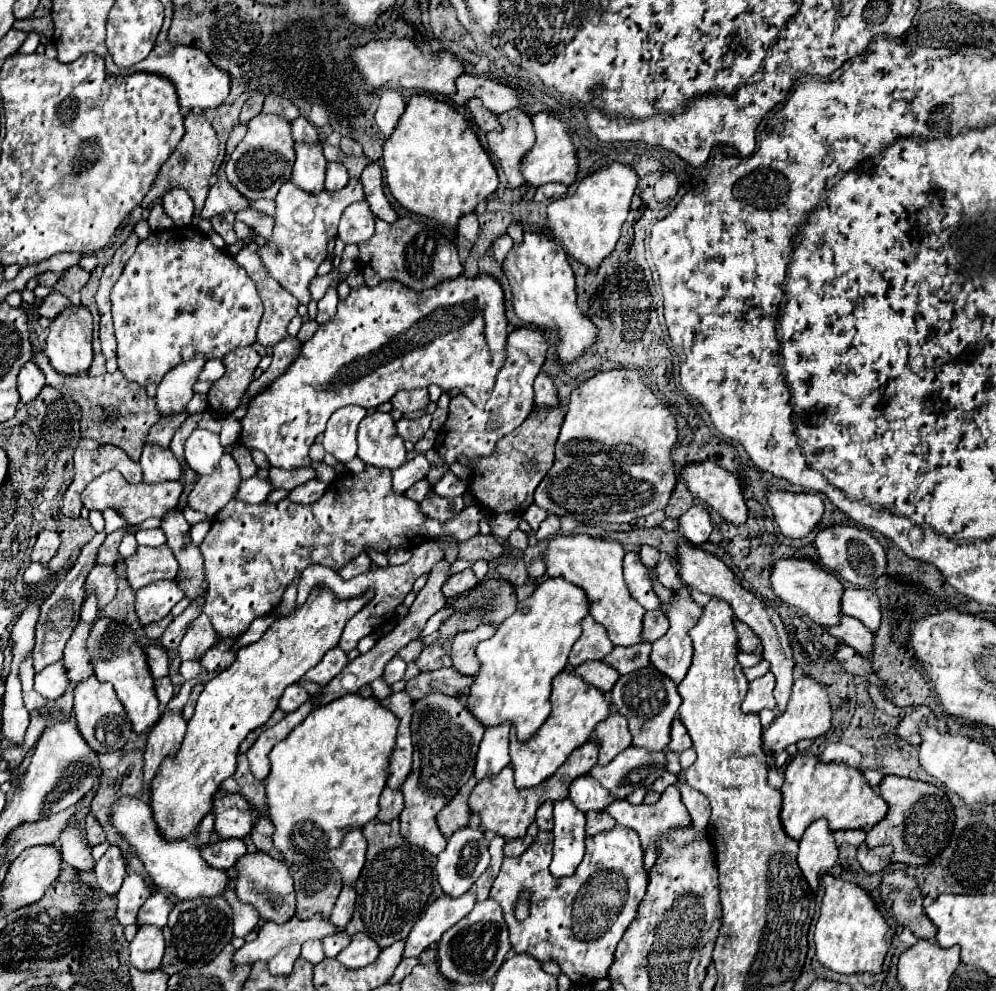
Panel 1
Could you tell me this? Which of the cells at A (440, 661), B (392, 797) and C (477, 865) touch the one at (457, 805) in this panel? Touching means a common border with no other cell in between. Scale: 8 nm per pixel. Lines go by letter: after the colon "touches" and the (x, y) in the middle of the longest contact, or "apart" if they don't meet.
A: apart
B: apart
C: touches (456, 830)

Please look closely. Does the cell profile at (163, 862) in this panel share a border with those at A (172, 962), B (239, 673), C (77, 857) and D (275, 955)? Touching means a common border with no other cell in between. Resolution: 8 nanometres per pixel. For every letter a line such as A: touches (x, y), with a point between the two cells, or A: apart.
A: touches (200, 898)
B: touches (159, 827)
C: apart
D: apart

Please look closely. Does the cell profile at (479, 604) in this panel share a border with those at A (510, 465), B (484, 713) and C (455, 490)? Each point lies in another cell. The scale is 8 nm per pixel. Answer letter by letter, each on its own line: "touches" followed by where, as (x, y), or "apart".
A: apart
B: touches (510, 615)
C: apart

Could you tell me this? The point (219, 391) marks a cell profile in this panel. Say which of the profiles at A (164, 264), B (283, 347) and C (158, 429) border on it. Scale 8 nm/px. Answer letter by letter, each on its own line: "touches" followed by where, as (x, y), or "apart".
A: touches (236, 348)
B: touches (245, 392)
C: apart

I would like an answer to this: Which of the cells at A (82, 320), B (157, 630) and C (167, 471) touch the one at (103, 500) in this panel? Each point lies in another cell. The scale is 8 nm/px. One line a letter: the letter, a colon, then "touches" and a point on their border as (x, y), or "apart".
A: apart
B: apart
C: touches (161, 480)

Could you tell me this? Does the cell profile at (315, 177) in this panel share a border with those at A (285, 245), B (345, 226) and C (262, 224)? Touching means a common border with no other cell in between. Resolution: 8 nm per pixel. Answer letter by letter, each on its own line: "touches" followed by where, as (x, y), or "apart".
A: touches (304, 190)
B: apart
C: apart

